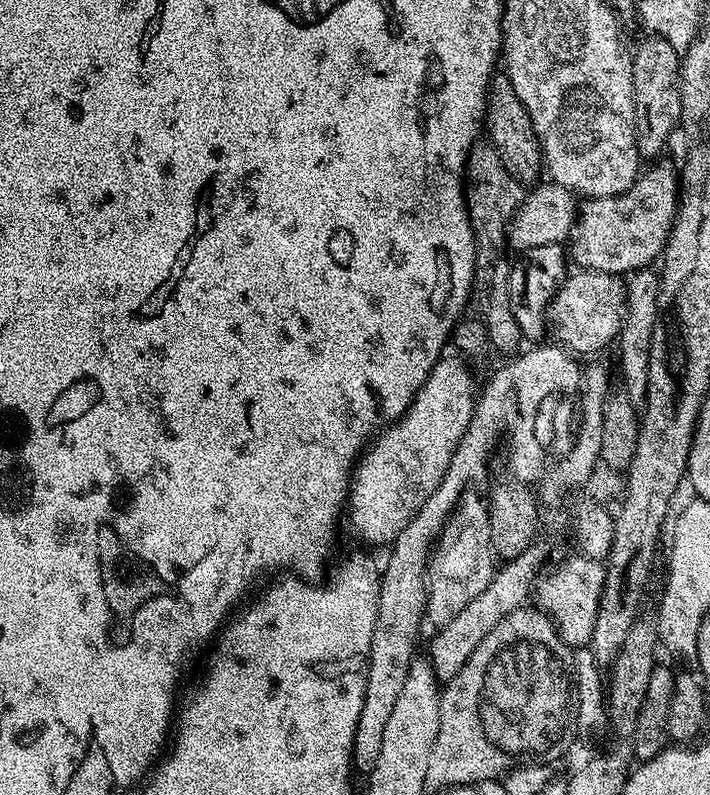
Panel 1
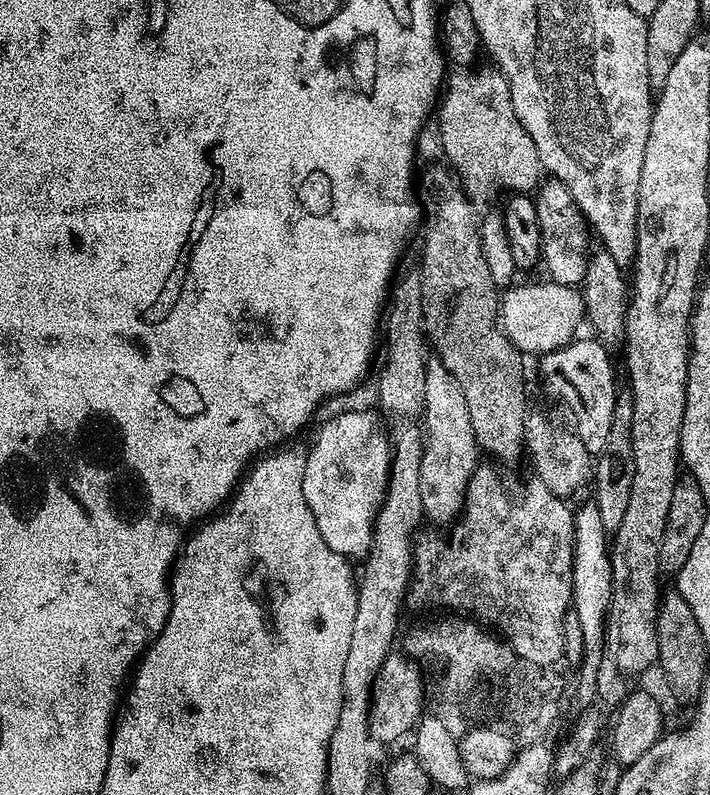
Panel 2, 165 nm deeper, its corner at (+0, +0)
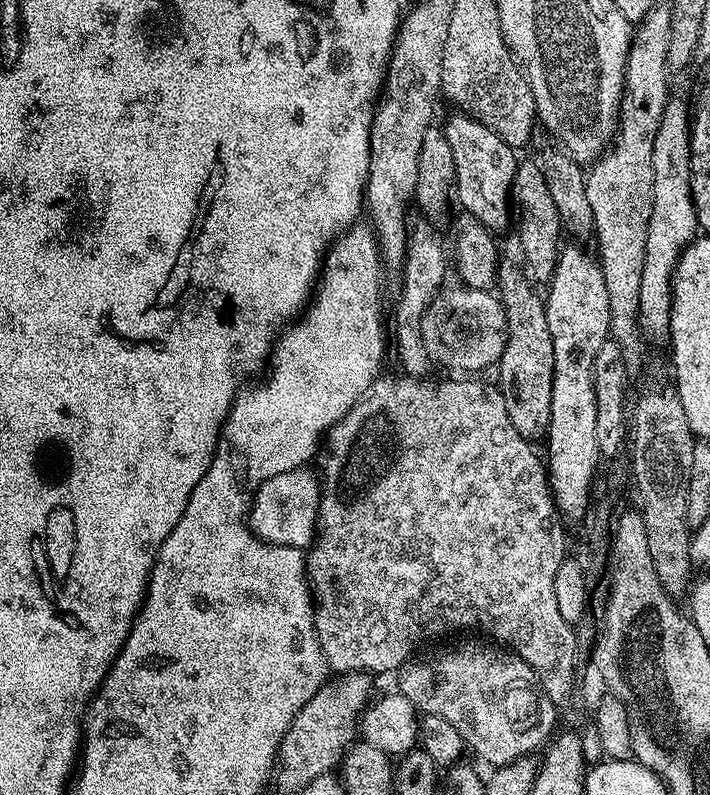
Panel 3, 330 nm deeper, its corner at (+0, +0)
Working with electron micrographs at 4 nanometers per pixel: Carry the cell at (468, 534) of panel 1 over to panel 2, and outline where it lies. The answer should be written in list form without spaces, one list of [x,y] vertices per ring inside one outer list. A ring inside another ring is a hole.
[[[429,359],[426,366],[426,398],[424,399],[424,414],[422,417],[424,453],[420,463],[420,481],[422,482],[422,506],[424,515],[436,524],[451,525],[464,510],[464,495],[468,489],[470,478],[478,463],[478,445],[474,426],[470,426],[470,410],[466,406],[466,397],[462,394],[462,386],[446,370],[444,363],[438,359]]]

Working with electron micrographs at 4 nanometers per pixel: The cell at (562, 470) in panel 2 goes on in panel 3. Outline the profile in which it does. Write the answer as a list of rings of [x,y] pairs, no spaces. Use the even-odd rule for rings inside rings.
[[[499,263],[496,294],[503,302],[507,320],[507,344],[497,367],[498,387],[506,402],[506,412],[518,434],[530,442],[545,435],[553,401],[554,346],[546,321],[543,297],[536,294],[533,283],[517,264]]]

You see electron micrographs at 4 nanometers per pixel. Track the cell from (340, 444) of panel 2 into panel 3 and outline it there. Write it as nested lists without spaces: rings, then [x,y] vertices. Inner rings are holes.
[[[301,466],[274,474],[272,480],[261,483],[253,495],[247,523],[256,537],[265,540],[267,544],[307,550],[316,538],[316,519],[319,516],[320,481],[313,469],[311,472],[308,466]]]

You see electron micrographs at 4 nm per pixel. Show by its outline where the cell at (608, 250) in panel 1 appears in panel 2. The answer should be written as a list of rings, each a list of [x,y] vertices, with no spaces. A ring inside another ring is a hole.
[[[548,178],[535,189],[534,199],[542,238],[540,258],[543,271],[548,271],[547,279],[553,284],[583,285],[590,255],[590,228],[579,206],[572,200],[570,190],[566,190],[566,186],[562,186],[560,180]]]

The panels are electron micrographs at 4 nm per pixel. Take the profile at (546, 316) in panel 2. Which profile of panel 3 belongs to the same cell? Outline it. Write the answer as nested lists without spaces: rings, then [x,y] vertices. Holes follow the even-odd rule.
[[[445,286],[439,294],[428,303],[422,314],[422,346],[430,354],[433,365],[453,368],[456,374],[480,374],[483,368],[499,365],[503,348],[507,344],[507,320],[500,297],[486,290],[474,290],[463,286]]]

